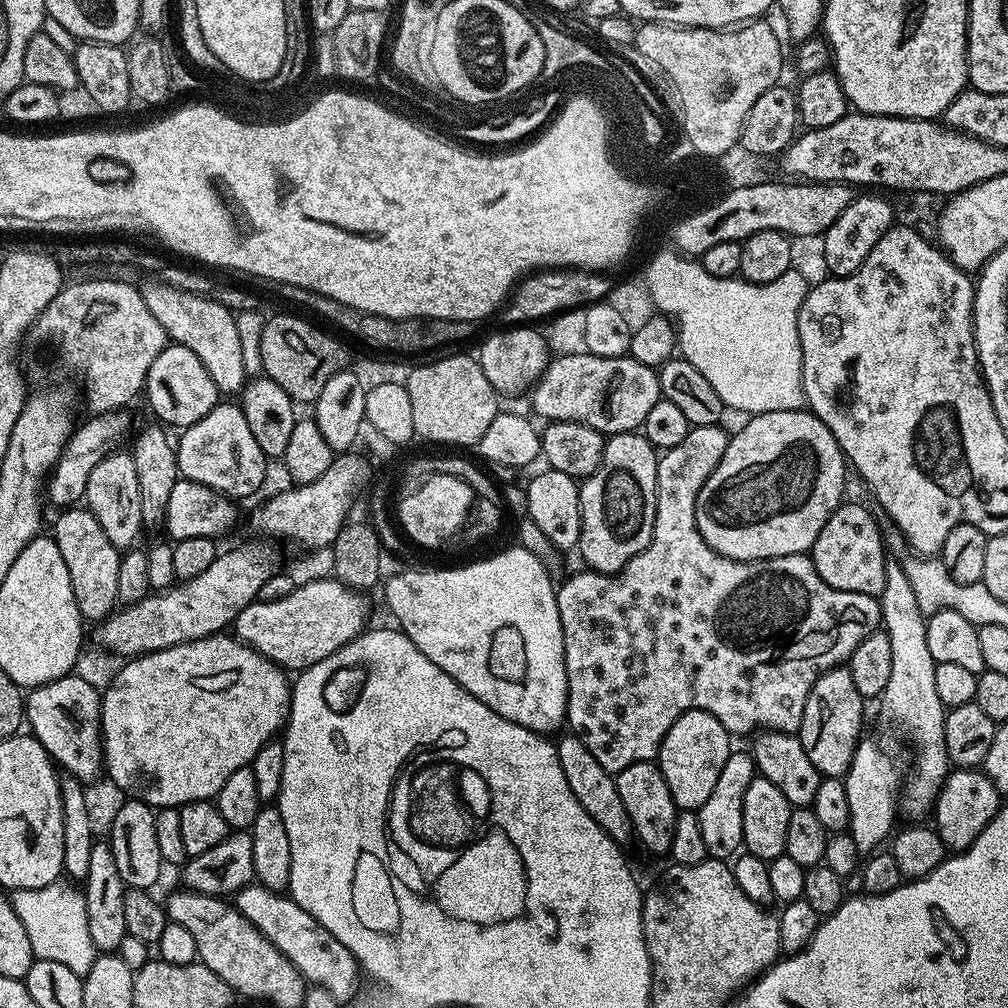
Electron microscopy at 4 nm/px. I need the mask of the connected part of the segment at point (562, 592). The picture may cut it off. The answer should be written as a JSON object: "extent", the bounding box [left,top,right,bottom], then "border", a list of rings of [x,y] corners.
{"extent":[556,424,881,773],"border":[[[720,424],[710,426],[689,427],[686,438],[678,442],[678,446],[667,449],[656,461],[656,517],[654,530],[646,550],[642,550],[621,572],[601,574],[591,570],[583,570],[577,576],[572,576],[564,585],[556,588],[558,614],[562,622],[564,635],[564,661],[566,662],[566,678],[568,679],[568,715],[566,724],[571,735],[577,736],[598,758],[598,766],[610,773],[626,770],[631,764],[646,764],[655,761],[660,755],[660,747],[664,735],[678,722],[682,714],[697,708],[703,712],[714,714],[718,722],[728,733],[752,732],[771,730],[774,732],[799,733],[802,714],[806,706],[806,698],[814,686],[814,682],[823,672],[843,665],[849,659],[852,651],[858,647],[872,632],[881,627],[880,602],[877,597],[847,592],[830,587],[817,574],[811,559],[807,555],[779,556],[765,560],[735,560],[718,554],[702,538],[696,525],[696,499],[714,466],[722,458],[730,439],[729,433],[723,432]]]}

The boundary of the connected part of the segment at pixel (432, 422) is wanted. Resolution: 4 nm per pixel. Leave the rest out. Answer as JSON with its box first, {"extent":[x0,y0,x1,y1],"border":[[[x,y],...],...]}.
{"extent":[406,356,502,446],"border":[[[444,356],[413,367],[407,373],[406,387],[415,435],[436,444],[476,446],[502,408],[479,359],[473,357],[471,360],[468,356]]]}

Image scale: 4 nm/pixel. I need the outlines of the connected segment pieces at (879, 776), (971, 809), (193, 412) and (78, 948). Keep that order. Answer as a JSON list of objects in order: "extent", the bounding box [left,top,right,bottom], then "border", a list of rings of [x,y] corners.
[{"extent":[842,742,898,854],"border":[[[861,742],[856,745],[856,753],[847,774],[842,777],[846,786],[846,799],[850,801],[850,835],[854,838],[854,846],[858,846],[861,854],[872,854],[881,847],[880,843],[887,841],[893,835],[892,823],[898,817],[898,780],[896,784],[896,768],[892,760],[884,756],[884,752],[876,744]]]},{"extent":[934,768,1002,853],"border":[[[956,768],[949,771],[944,785],[936,796],[934,805],[934,827],[942,838],[945,849],[949,853],[966,852],[968,848],[986,830],[986,826],[996,817],[1002,807],[1002,797],[990,778],[983,771],[971,768]]]},{"extent":[146,343,218,430],"border":[[[169,343],[168,347],[154,358],[154,366],[150,366],[150,374],[146,385],[146,397],[152,412],[159,423],[164,426],[173,424],[176,430],[189,428],[194,422],[206,418],[210,410],[218,403],[218,393],[214,386],[214,378],[206,374],[206,366],[198,362],[198,354],[194,350],[186,350],[186,346]]]},{"extent":[10,882,97,977],"border":[[[57,882],[41,888],[18,888],[11,893],[10,899],[26,938],[30,938],[33,957],[46,962],[59,962],[74,970],[74,974],[85,977],[94,966],[97,950],[90,939],[90,922],[86,922],[86,902],[84,893],[75,883]]]}]

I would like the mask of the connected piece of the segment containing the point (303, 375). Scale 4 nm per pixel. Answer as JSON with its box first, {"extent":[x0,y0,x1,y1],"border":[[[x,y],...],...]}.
{"extent":[261,316,348,405],"border":[[[272,316],[264,322],[261,336],[261,366],[263,375],[270,377],[294,402],[300,400],[311,405],[322,394],[322,386],[334,378],[334,374],[345,371],[348,352],[332,336],[315,328],[300,316]]]}

